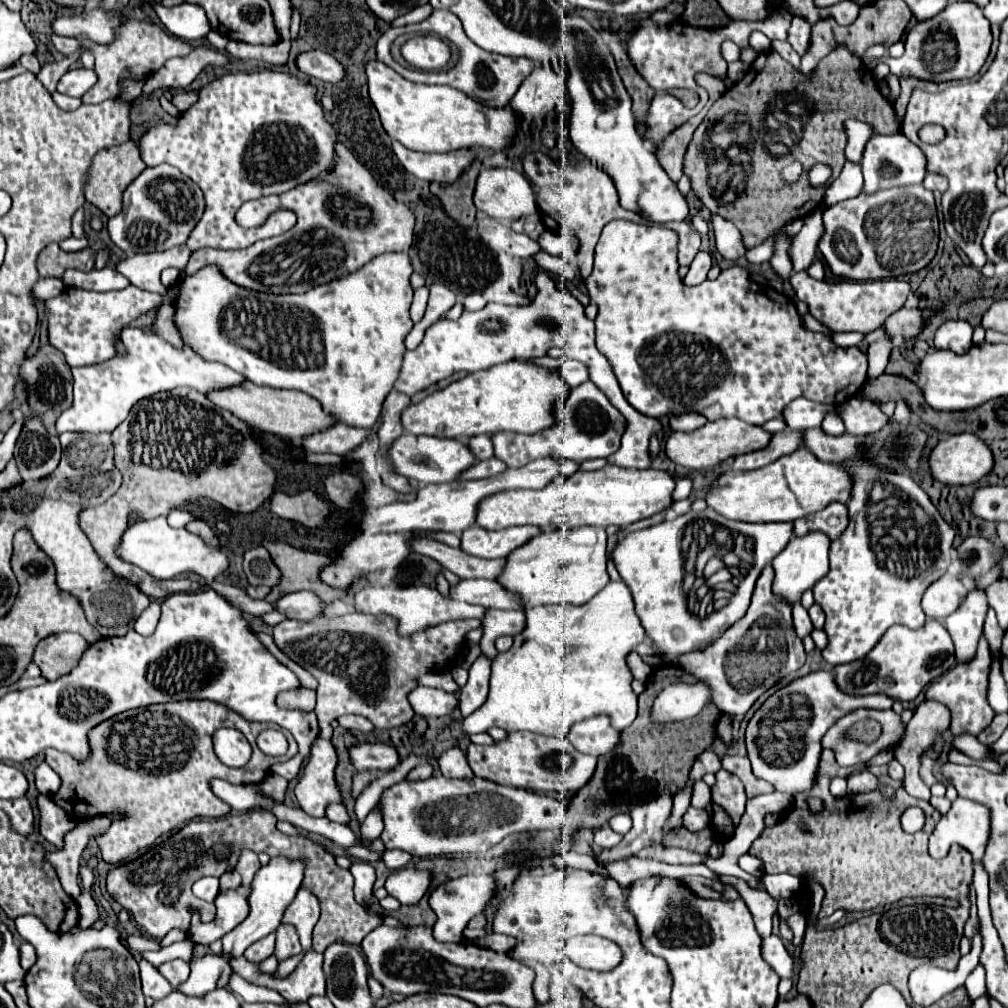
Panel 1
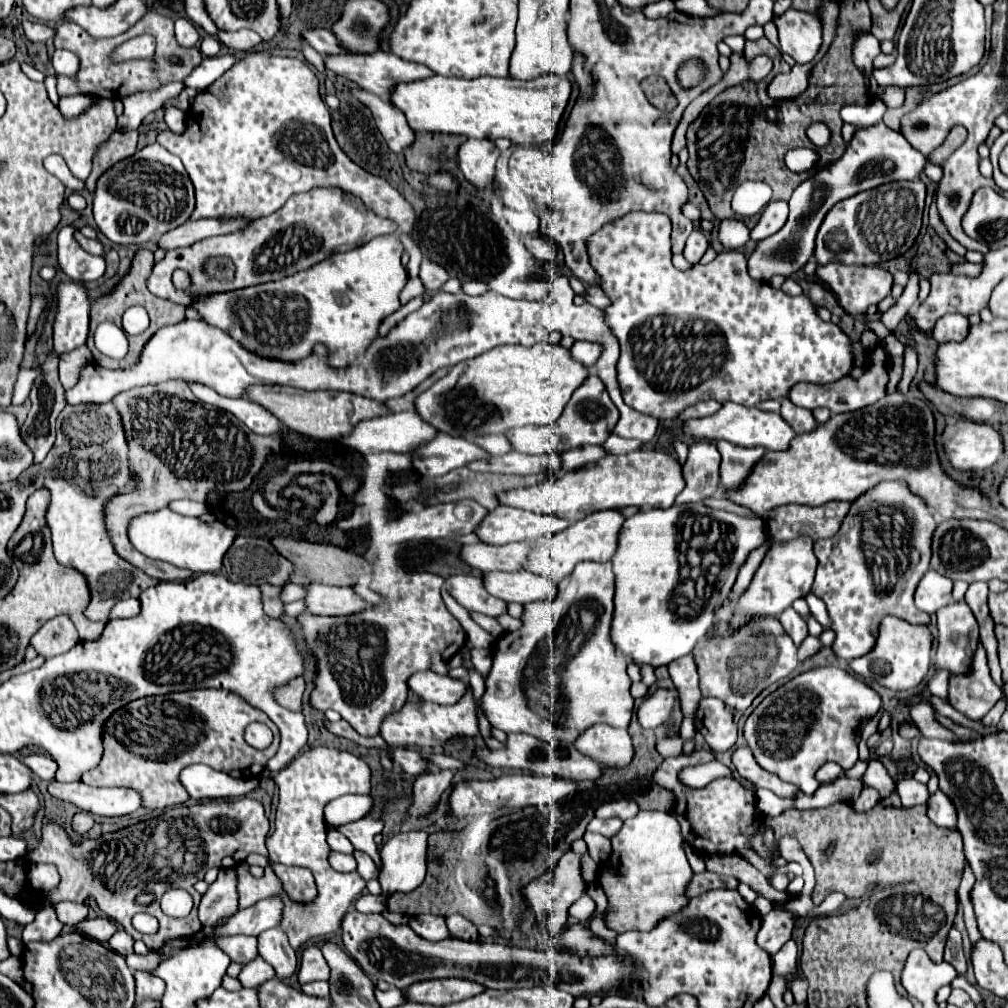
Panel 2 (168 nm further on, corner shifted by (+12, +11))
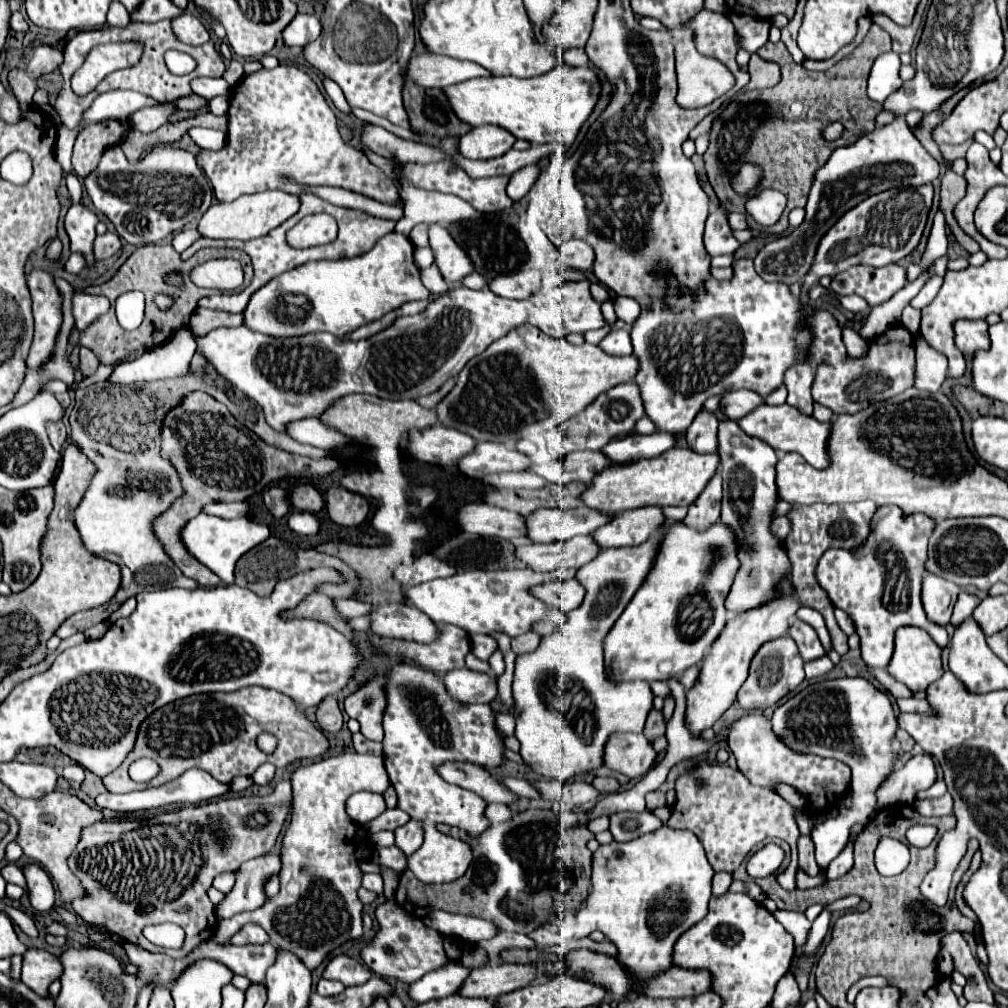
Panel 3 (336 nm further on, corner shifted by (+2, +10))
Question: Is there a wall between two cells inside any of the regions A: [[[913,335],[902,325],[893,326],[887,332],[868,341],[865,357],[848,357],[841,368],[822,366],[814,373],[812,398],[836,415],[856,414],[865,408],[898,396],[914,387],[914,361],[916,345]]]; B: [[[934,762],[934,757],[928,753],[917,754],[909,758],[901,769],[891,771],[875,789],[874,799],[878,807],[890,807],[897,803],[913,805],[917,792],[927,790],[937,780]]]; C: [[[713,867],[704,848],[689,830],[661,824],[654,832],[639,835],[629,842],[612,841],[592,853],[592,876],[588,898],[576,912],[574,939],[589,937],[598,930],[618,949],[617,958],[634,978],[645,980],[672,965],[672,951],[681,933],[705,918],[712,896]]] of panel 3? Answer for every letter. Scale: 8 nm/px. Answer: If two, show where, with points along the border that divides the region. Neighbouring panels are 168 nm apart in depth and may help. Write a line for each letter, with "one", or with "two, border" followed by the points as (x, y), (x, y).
A: one
B: one
C: one

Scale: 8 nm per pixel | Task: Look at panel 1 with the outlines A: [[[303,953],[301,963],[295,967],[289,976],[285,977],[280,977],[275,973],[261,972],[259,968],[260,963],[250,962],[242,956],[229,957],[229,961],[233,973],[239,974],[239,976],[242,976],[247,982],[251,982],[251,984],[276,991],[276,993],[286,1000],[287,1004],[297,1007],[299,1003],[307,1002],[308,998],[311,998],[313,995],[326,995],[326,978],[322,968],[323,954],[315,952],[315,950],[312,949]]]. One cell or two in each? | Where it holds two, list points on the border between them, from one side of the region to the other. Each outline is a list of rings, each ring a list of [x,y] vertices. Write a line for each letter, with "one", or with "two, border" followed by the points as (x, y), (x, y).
A: one

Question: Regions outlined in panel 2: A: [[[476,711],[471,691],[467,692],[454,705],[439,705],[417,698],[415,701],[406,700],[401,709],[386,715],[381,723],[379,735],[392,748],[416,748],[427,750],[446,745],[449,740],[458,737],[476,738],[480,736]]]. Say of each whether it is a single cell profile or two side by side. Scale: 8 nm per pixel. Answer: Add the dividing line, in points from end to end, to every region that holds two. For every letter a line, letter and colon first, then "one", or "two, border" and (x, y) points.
A: one

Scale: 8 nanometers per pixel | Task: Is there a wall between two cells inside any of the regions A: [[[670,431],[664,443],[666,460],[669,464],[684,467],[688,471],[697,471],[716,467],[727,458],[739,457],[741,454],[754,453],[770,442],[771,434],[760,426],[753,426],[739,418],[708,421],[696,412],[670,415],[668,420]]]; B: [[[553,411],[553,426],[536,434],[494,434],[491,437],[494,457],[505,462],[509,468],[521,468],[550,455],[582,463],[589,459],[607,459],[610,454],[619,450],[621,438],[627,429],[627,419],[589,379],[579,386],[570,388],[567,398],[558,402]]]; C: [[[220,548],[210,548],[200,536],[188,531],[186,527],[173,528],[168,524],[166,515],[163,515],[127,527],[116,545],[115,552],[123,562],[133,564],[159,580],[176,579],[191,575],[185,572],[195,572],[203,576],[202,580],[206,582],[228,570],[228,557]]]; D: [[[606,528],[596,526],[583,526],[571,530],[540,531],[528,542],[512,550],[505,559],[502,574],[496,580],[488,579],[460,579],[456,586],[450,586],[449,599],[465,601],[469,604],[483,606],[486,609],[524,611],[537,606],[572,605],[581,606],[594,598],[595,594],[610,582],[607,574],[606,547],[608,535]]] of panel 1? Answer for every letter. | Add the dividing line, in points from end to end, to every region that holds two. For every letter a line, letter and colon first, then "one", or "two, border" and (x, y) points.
A: two, border (707, 420), (702, 425), (688, 431), (670, 431)
B: one
C: one
D: two, border (495, 580), (517, 597), (522, 608)

